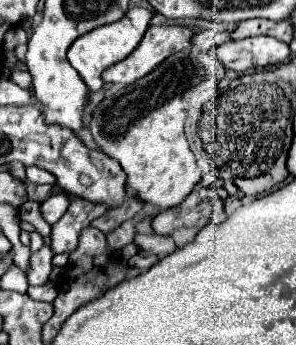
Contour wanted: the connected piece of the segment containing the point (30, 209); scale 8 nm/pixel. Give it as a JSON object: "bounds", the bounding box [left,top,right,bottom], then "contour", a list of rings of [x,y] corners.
{"bounds":[19,201,51,237],"contour":[[[26,201],[20,208],[19,217],[32,224],[41,237],[50,236],[51,226],[42,218],[39,203]]]}

